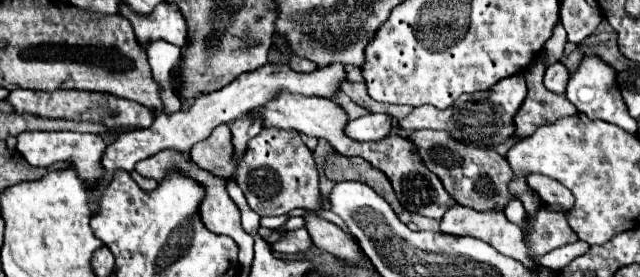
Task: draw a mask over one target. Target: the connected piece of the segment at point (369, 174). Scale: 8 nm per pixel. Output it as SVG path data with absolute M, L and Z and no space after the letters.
M331 152L327 156L327 164L325 164L325 176L333 182L341 182L341 180L357 180L363 182L367 186L371 186L379 196L383 196L391 208L397 212L397 216L403 212L403 206L399 204L391 182L387 180L387 176L373 168L367 160L363 158L345 158L339 152Z

